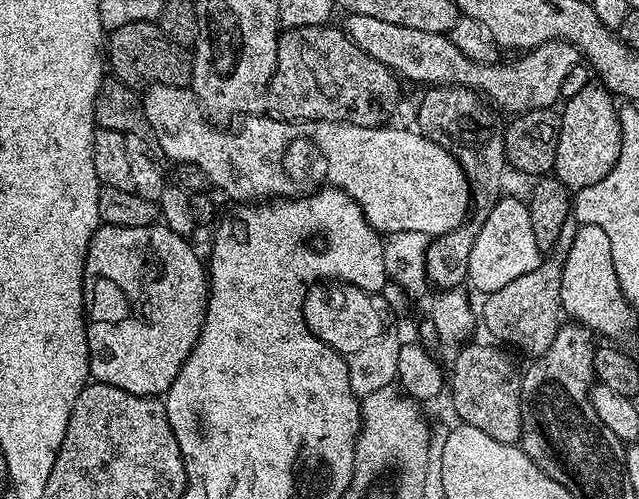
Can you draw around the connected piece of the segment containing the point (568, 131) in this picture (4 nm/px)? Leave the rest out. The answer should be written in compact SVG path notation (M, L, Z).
M590 81L585 89L576 93L574 97L563 104L565 107L560 115L558 150L555 154L555 165L552 171L555 178L562 181L571 192L575 193L583 188L589 188L590 185L597 184L598 181L606 177L606 174L613 171L618 157L621 156L622 135L619 133L621 121L619 110L614 102L616 102L615 98L604 84L598 81Z

